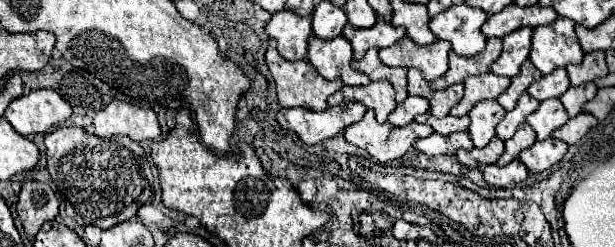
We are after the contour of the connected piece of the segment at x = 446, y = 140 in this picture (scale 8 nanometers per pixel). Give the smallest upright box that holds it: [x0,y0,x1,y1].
[417,133,473,155]

